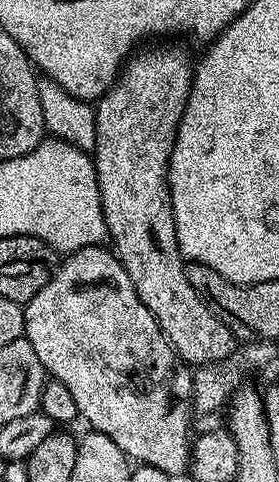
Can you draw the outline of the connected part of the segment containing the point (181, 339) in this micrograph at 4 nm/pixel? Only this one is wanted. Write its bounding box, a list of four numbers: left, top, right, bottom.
[93,44,237,366]

